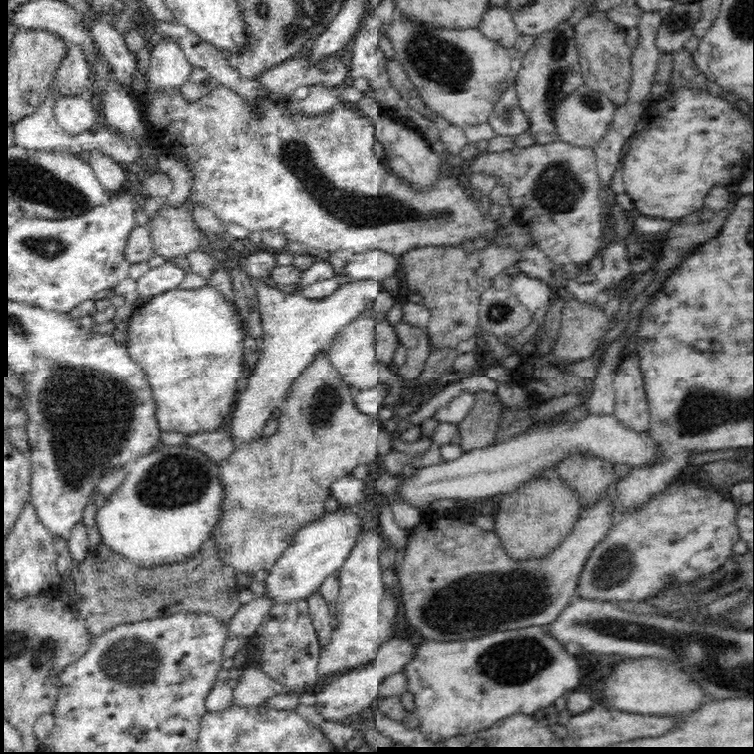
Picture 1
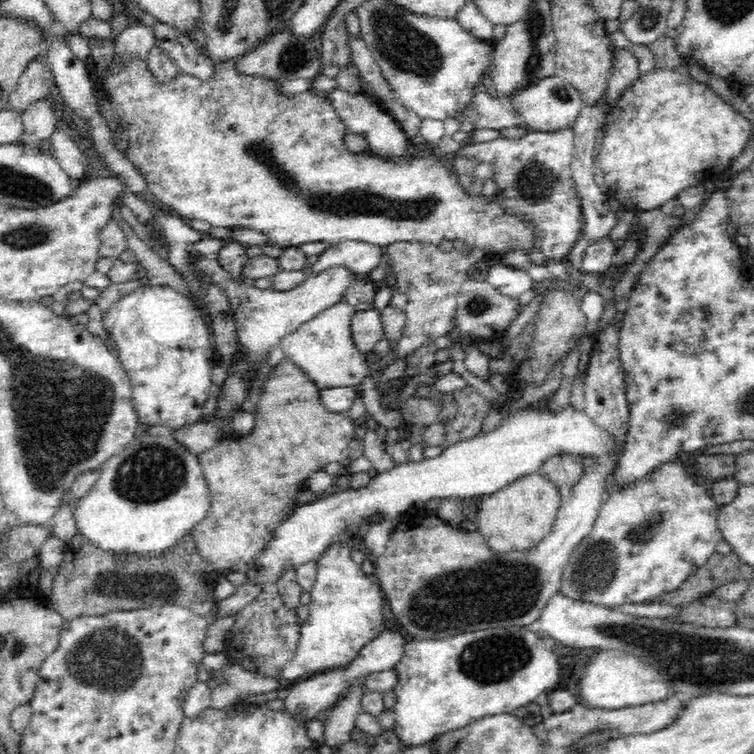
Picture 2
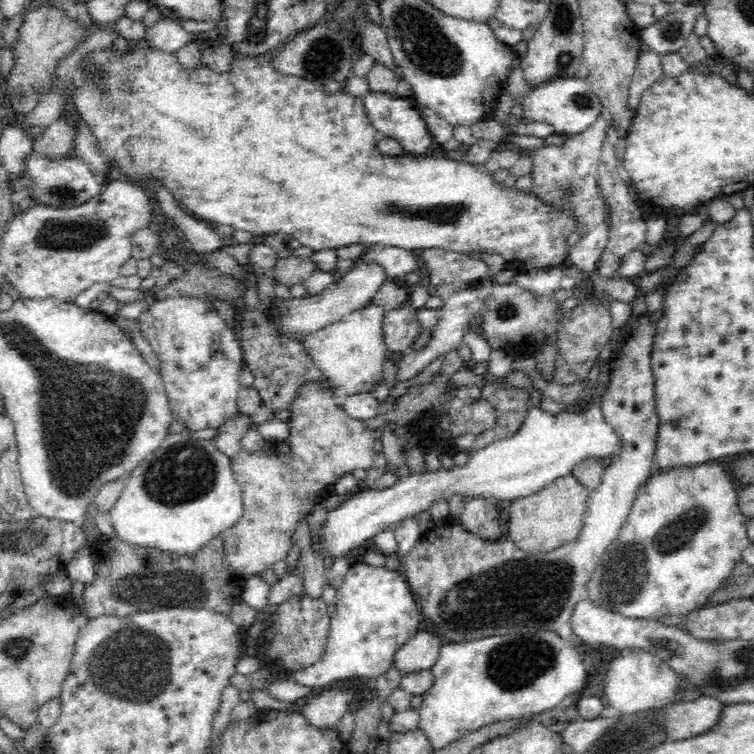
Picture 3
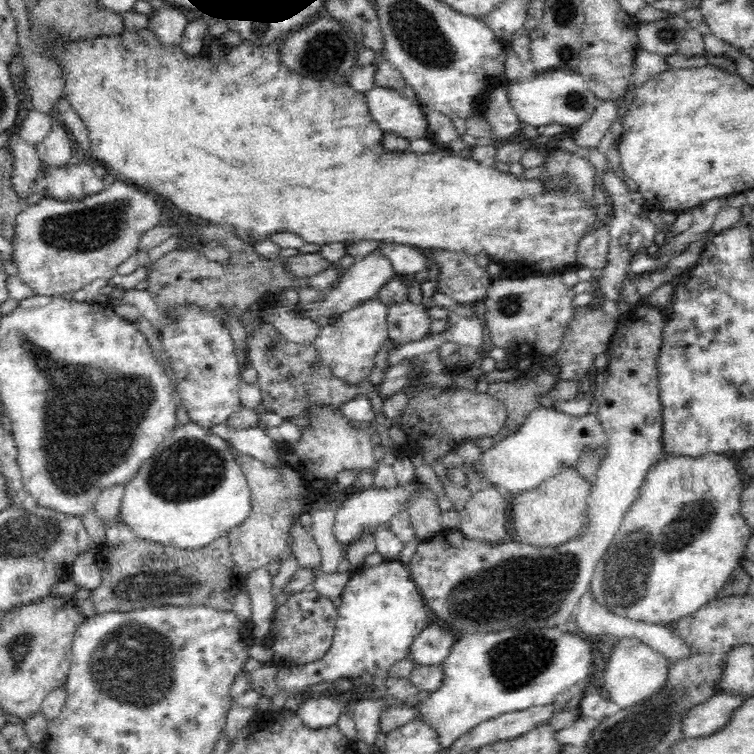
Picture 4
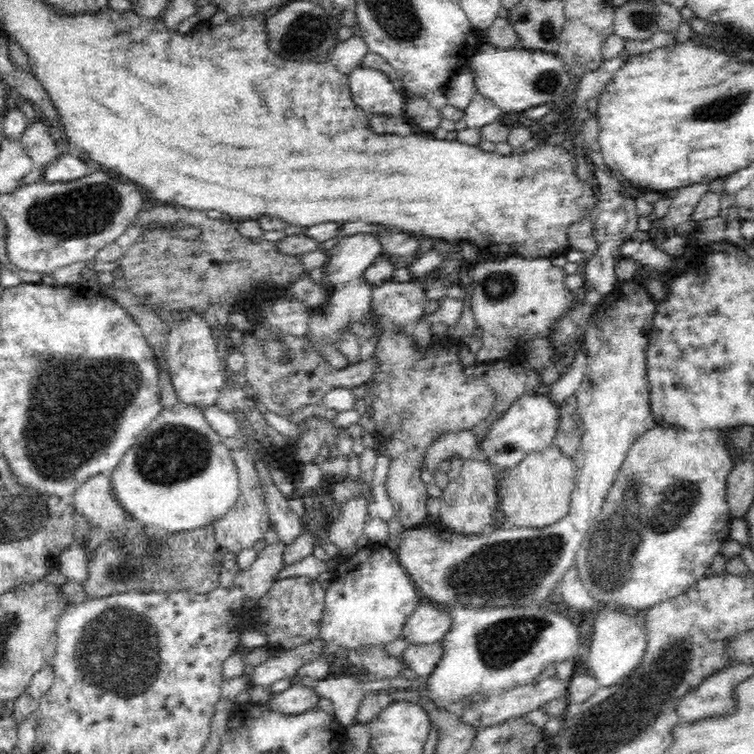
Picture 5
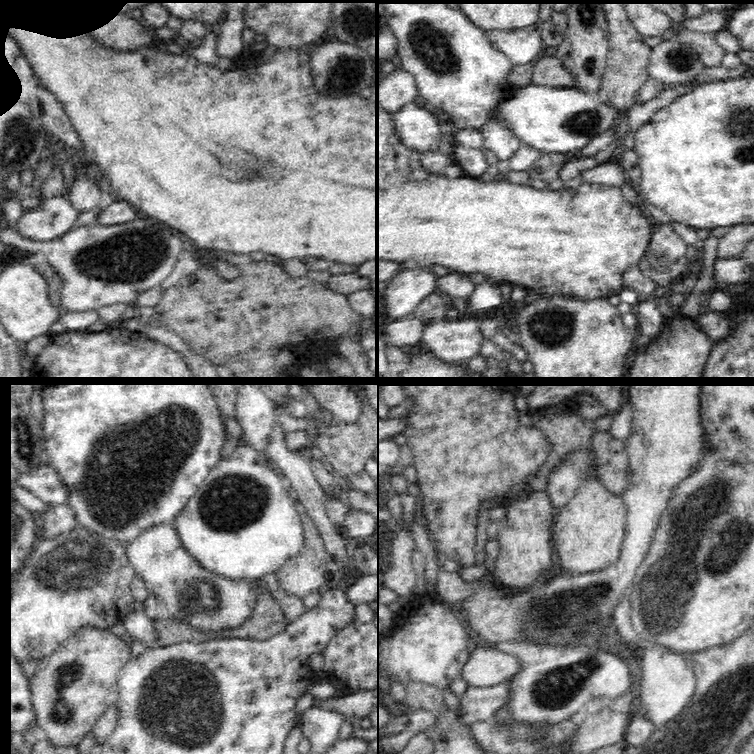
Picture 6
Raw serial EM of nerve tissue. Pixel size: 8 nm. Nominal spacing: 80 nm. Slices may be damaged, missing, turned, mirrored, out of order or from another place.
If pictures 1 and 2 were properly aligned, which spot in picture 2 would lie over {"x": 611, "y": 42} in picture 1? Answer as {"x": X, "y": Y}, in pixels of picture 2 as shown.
{"x": 586, "y": 35}

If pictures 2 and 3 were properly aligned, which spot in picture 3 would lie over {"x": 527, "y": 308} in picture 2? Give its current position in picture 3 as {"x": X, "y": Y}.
{"x": 553, "y": 315}

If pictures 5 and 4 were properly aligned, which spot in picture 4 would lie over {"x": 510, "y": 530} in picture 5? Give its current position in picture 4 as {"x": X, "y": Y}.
{"x": 528, "y": 545}

